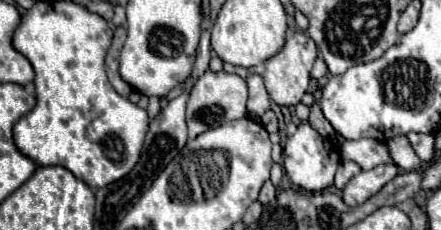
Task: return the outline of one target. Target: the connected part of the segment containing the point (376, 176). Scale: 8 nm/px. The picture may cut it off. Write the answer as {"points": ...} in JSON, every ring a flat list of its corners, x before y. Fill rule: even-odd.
{"points":[[387,162,387,164,375,166,371,170,361,170,343,188,343,202,347,206,361,206,365,200,375,196,395,176,397,176,395,162]]}

